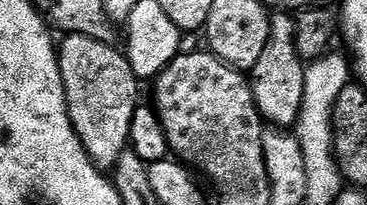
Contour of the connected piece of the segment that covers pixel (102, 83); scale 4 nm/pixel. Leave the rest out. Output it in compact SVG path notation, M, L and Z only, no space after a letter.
M70 34L62 39L62 42L61 39L59 42L59 61L71 124L87 152L89 161L102 172L112 171L117 165L119 156L129 144L131 116L135 116L139 105L139 99L137 99L139 79L133 73L128 57L122 51L120 54L117 46L108 46L82 34Z

